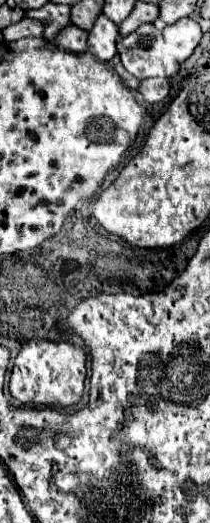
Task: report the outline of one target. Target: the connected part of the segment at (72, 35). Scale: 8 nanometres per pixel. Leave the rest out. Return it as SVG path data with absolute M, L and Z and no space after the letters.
M68 25L68 29L60 33L60 39L56 41L56 45L72 53L84 53L88 49L88 33L76 25Z

